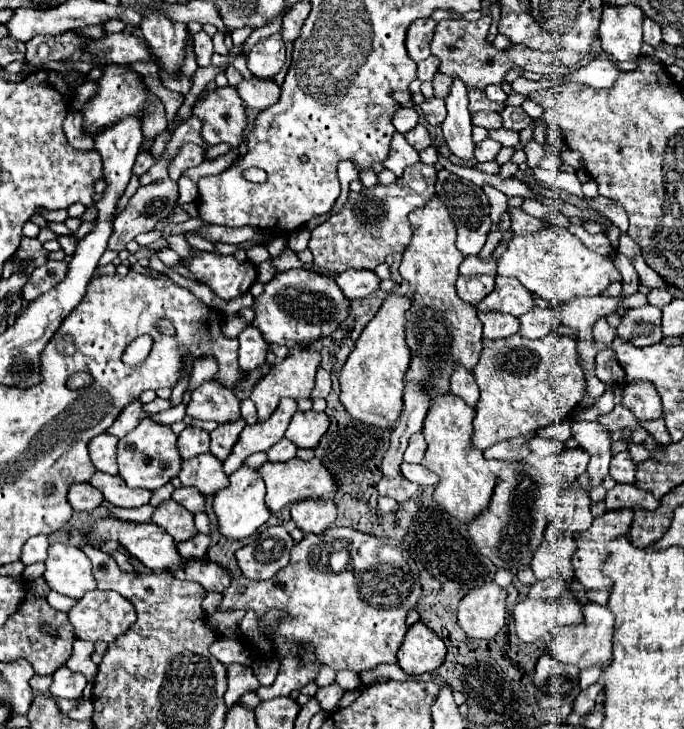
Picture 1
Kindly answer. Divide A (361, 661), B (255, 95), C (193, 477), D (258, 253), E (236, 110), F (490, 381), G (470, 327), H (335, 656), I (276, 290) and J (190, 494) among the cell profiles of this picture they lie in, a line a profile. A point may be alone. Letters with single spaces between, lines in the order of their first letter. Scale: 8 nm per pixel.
A H
B
C
D
E
F
G
I
J

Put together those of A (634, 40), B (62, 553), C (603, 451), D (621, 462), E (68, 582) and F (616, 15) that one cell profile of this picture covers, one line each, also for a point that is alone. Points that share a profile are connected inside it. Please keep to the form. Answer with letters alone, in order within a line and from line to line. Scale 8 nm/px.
A F
B E
C
D

